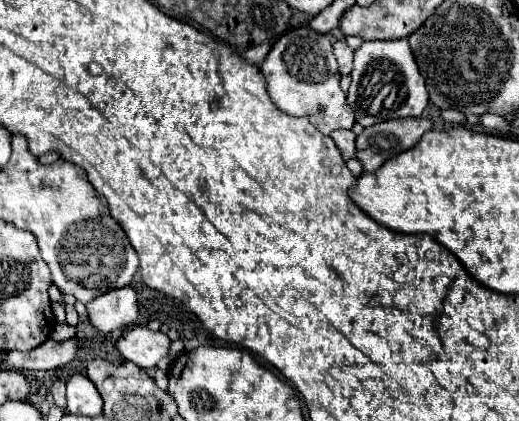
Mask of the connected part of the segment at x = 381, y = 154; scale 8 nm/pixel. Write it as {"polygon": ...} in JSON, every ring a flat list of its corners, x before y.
{"polygon":[[427,117,393,119,367,127,357,137,357,159,363,163,363,171,379,169,387,159,417,145,421,135,431,129,433,121]]}

